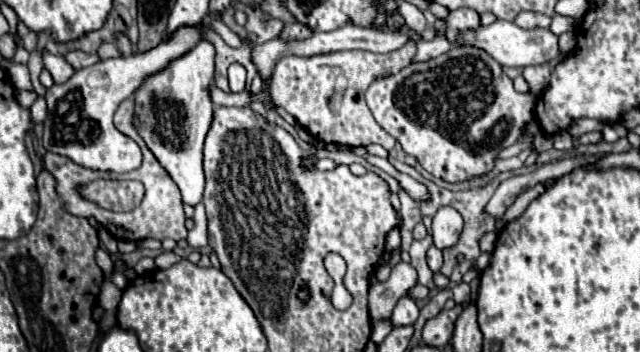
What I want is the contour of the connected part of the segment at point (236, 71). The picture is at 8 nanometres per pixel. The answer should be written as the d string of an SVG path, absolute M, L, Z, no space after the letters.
M231 64L229 84L231 84L231 92L243 92L245 90L245 68L241 68L239 64Z

